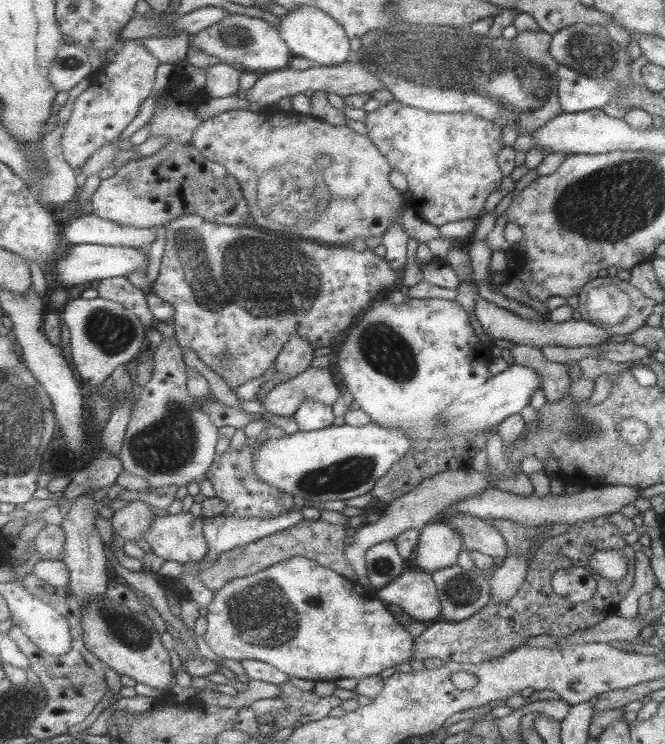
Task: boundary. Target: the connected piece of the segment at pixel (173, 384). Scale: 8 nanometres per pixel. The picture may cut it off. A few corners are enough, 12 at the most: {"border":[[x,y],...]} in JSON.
{"border":[[179,339],[157,348],[121,459],[154,489],[215,463],[220,427],[188,392]]}

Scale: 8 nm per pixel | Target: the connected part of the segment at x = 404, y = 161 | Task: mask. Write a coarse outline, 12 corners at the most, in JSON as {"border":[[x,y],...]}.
{"border":[[394,99],[367,135],[430,224],[500,189],[502,126]]}

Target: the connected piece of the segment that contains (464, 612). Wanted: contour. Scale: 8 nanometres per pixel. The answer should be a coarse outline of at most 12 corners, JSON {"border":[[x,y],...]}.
{"border":[[455,564],[431,575],[446,621],[490,601],[488,578]]}

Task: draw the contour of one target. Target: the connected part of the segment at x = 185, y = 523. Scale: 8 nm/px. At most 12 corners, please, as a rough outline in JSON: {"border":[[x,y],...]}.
{"border":[[160,516],[145,538],[183,565],[211,551],[206,516]]}

